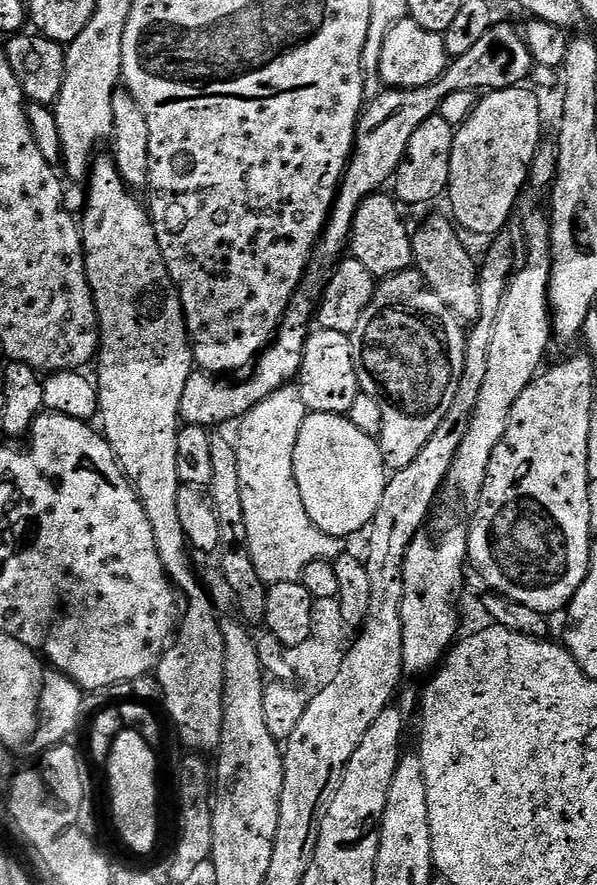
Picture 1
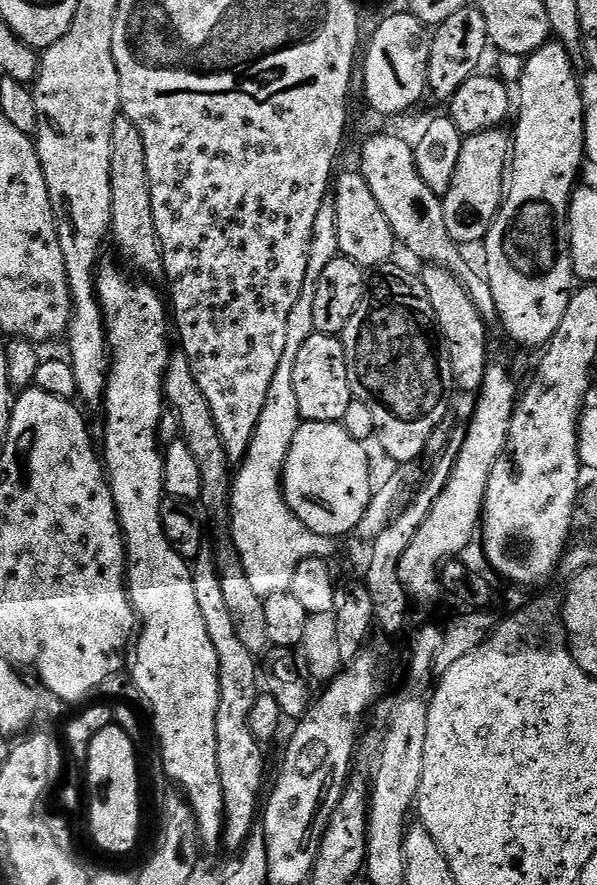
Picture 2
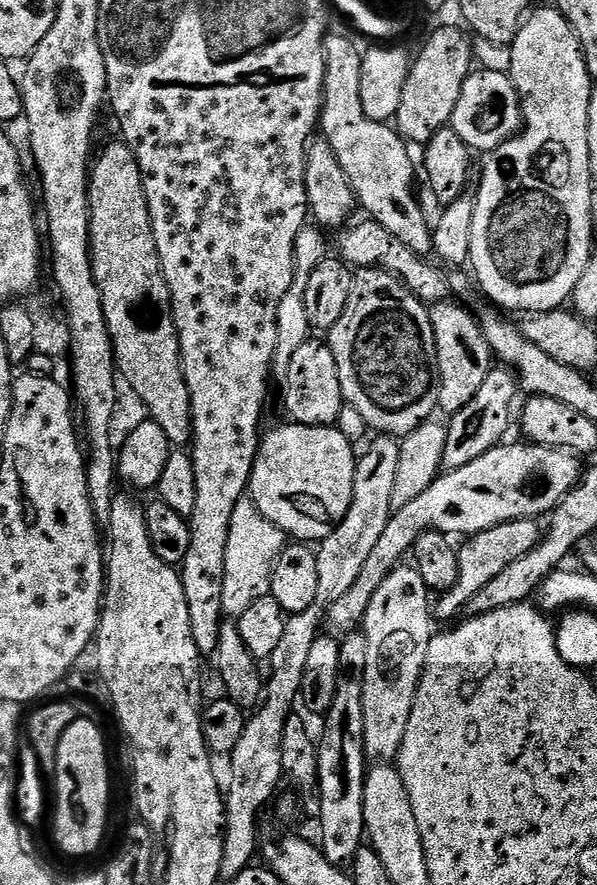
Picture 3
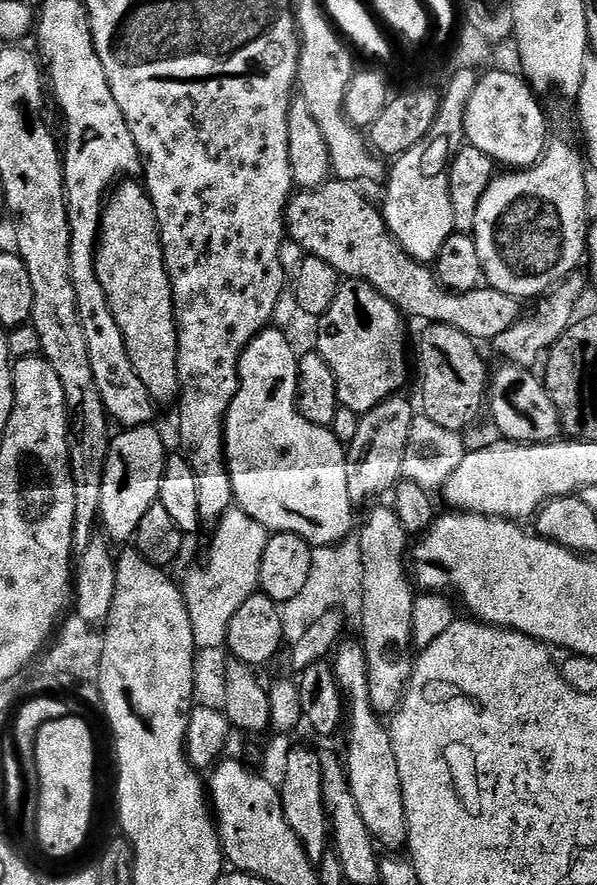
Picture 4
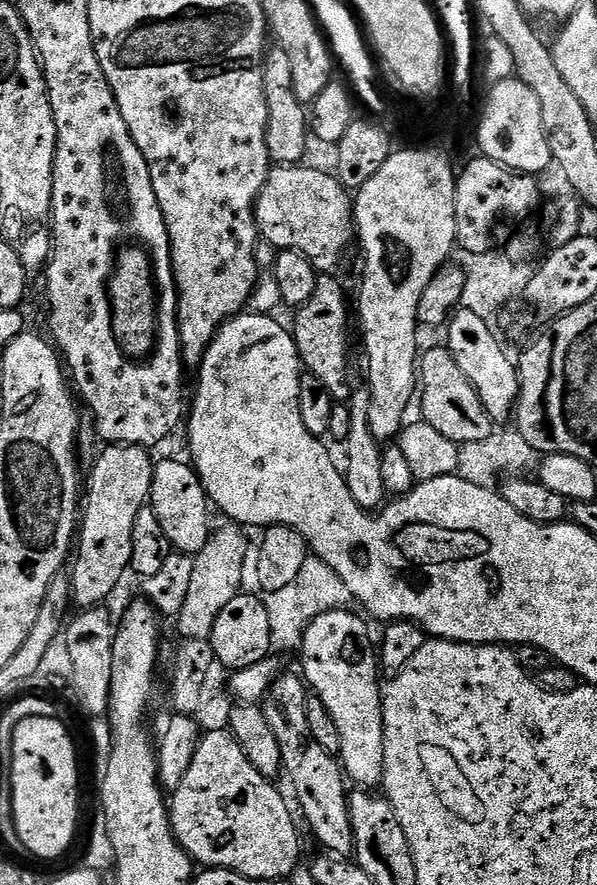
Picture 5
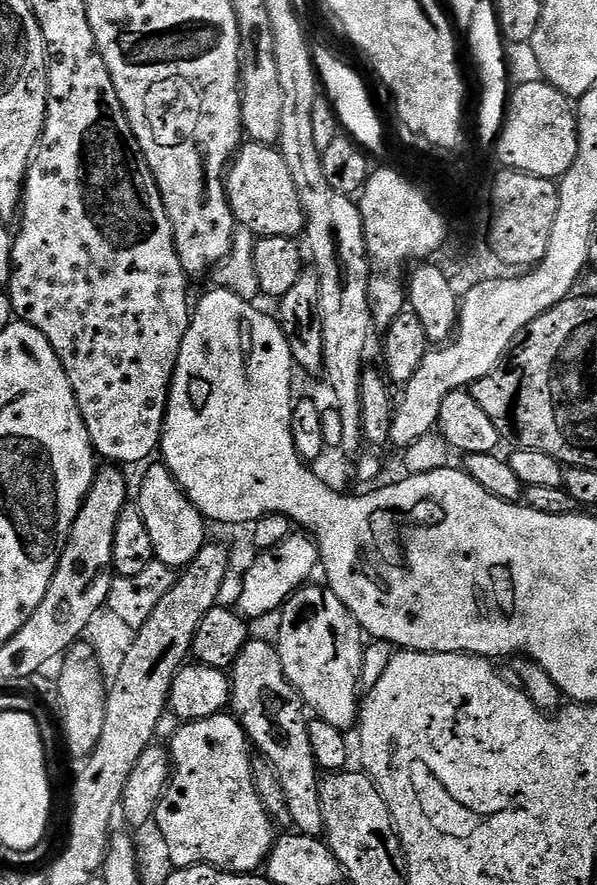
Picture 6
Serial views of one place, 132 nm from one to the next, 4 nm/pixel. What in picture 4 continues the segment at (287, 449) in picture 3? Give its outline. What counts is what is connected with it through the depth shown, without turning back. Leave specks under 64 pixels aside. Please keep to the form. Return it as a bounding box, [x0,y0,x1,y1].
[224,330,354,546]

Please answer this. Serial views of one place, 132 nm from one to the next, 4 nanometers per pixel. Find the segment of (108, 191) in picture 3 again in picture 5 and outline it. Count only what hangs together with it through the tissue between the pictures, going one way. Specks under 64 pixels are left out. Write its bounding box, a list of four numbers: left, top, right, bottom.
[108,246,156,361]

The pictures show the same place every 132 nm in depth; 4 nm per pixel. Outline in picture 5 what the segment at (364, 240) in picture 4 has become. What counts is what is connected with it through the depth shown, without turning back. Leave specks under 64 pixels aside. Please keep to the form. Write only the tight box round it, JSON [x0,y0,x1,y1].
[256,166,354,274]

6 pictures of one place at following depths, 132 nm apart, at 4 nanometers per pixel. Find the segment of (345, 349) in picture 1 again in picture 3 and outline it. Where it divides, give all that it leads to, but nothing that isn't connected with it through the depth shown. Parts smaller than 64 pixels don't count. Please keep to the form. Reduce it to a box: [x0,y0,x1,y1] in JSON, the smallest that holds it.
[282,338,346,428]

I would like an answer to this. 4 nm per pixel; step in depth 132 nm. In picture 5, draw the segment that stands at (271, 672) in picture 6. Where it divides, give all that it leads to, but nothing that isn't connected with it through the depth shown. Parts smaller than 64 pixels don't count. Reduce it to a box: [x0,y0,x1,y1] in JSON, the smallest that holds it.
[262,674,353,858]

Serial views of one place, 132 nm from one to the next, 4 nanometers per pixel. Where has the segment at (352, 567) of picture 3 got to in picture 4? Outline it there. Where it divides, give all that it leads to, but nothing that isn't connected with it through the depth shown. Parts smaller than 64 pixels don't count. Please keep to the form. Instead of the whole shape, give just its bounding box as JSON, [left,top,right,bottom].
[346,395,416,506]

